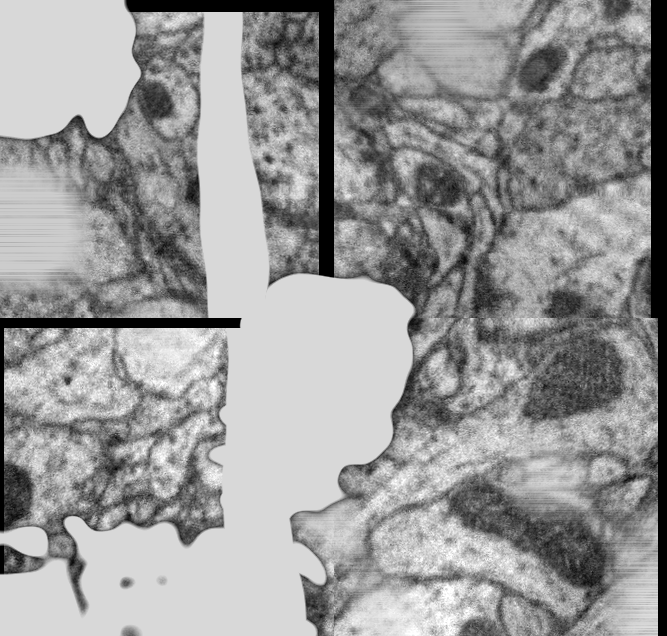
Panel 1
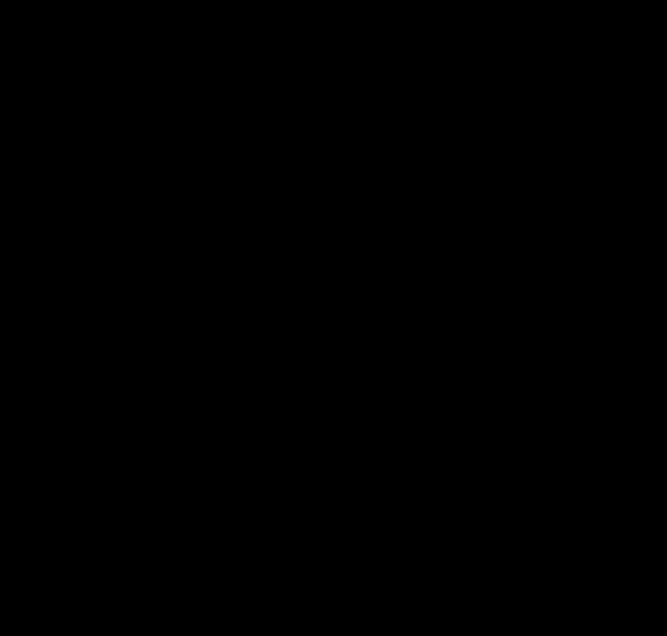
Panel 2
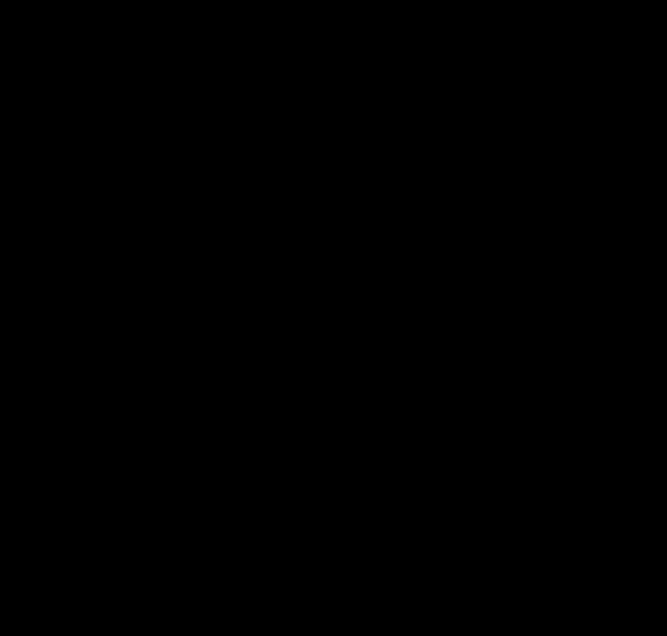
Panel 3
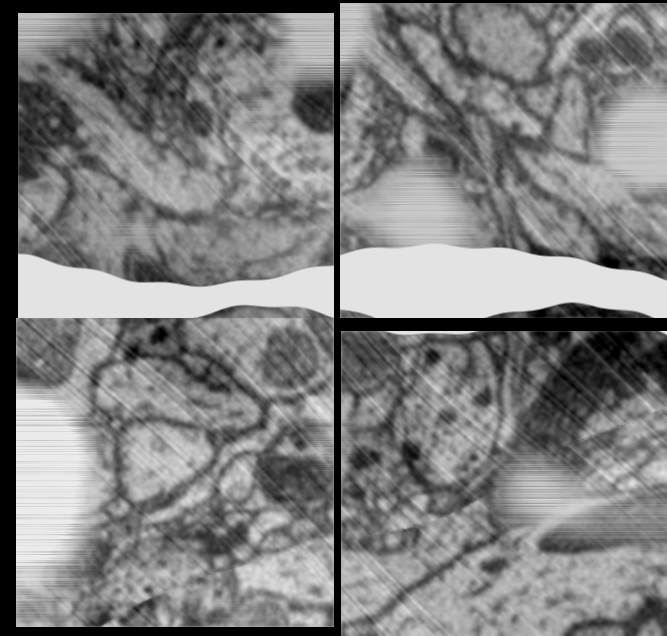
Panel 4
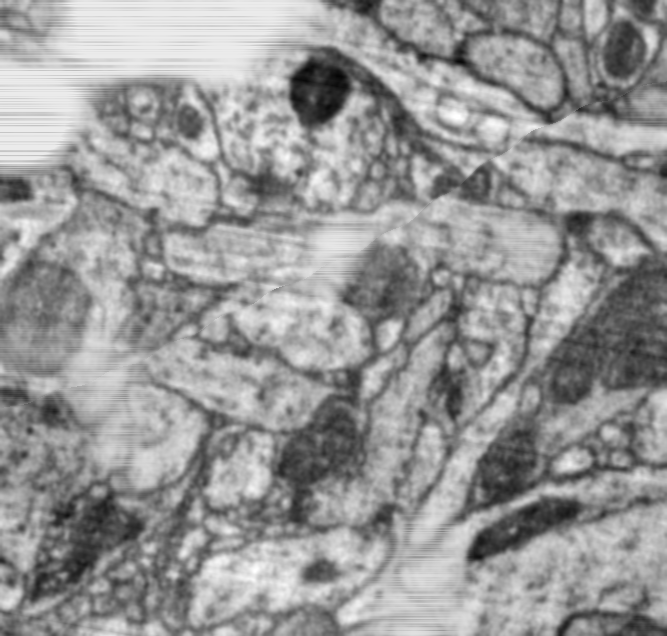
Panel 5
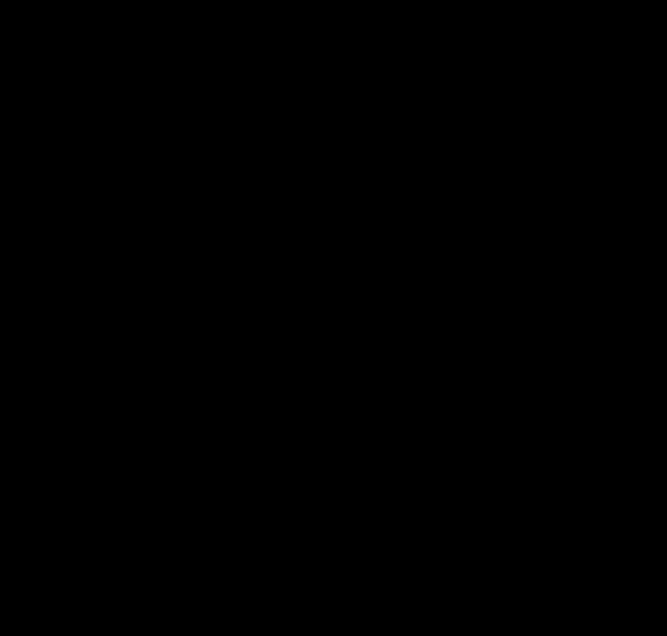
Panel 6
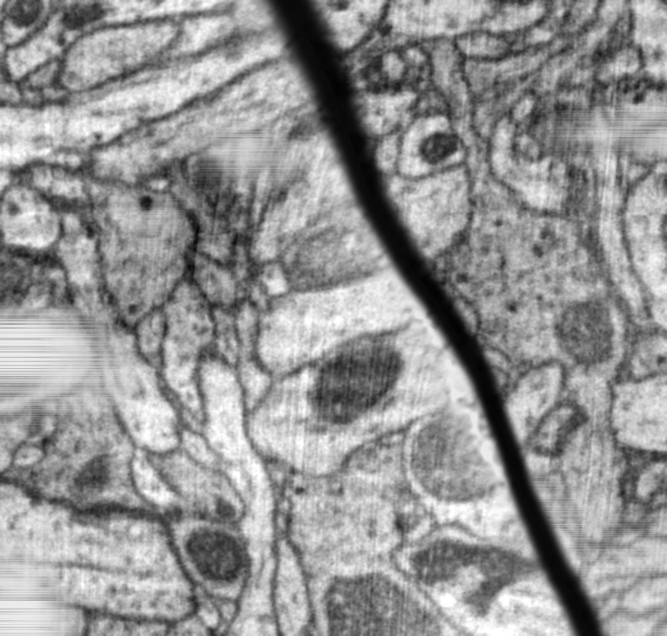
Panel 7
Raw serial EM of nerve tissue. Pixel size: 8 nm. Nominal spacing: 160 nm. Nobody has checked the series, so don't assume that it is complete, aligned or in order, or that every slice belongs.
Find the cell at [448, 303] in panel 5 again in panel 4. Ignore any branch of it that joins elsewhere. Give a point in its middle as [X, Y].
[373, 409]

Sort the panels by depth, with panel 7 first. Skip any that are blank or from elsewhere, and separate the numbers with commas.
7, 5, 4, 1

